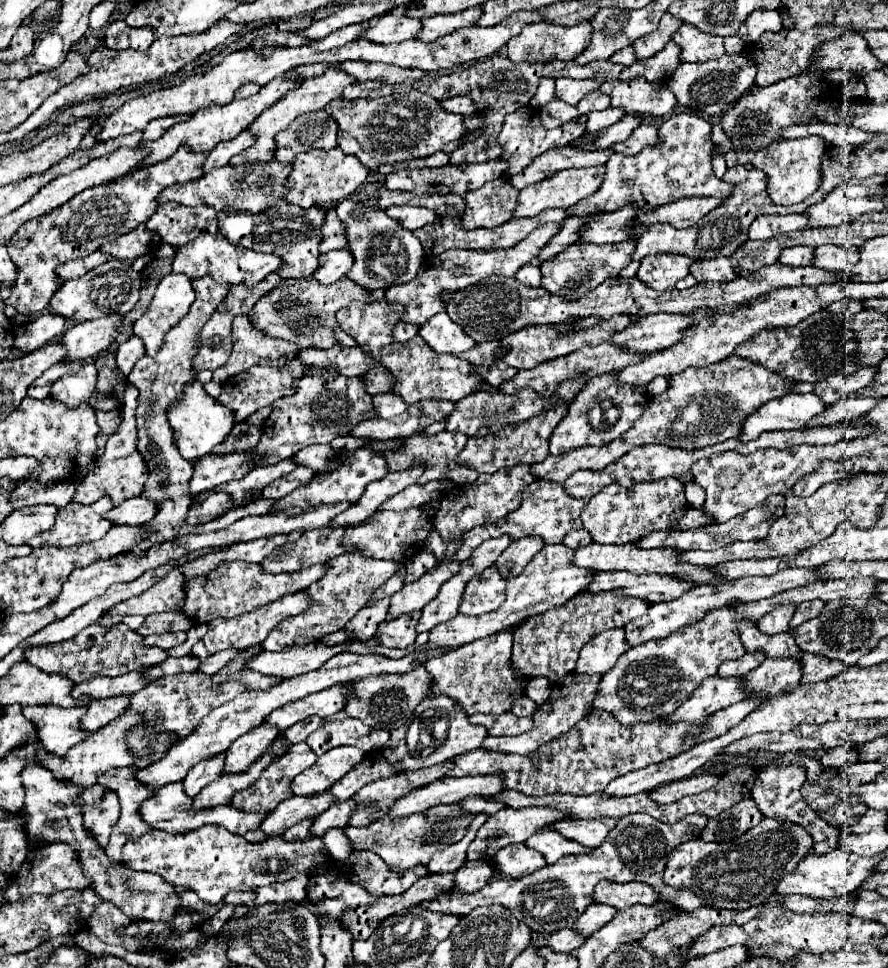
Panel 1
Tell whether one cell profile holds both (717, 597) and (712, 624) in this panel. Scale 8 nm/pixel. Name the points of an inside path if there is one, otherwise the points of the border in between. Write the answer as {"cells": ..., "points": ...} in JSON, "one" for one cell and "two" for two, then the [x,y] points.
{"cells":"two","points":[[674,633],[681,629],[681,627],[686,627],[703,620],[709,611],[757,601]]}

